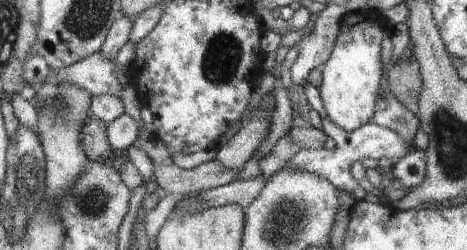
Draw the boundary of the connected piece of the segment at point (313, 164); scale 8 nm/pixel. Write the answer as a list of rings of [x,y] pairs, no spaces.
[[[308,82],[302,85],[302,87],[309,107],[316,110],[323,120],[323,133],[326,136],[331,137],[336,142],[336,147],[332,150],[328,150],[326,148],[299,150],[293,157],[290,157],[290,159],[286,161],[285,167],[282,167],[282,169],[301,170],[324,177],[327,181],[332,183],[334,188],[349,192],[354,196],[355,200],[362,200],[367,193],[351,174],[351,167],[353,163],[356,163],[356,161],[362,163],[364,160],[380,160],[383,158],[398,161],[404,157],[404,155],[407,155],[410,150],[415,148],[414,143],[408,144],[394,131],[379,127],[373,122],[362,125],[354,132],[345,133],[342,129],[333,125],[332,121],[328,120],[328,117],[325,117],[325,110],[323,109],[319,89]]]

